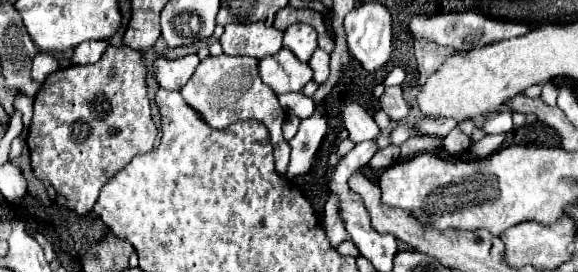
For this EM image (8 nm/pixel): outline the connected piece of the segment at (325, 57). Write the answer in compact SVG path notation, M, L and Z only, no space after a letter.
M316 48L316 52L312 54L308 64L314 70L314 82L322 84L328 78L328 72L330 72L330 68L328 68L330 66L330 54L324 52L322 48Z

